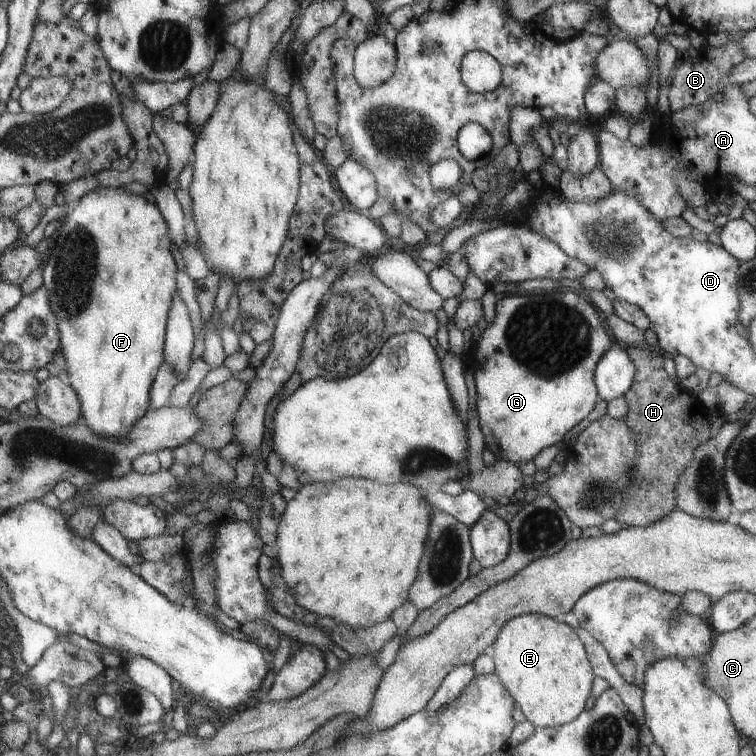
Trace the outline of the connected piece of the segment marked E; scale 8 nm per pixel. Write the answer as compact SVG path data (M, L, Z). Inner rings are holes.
M526 613L504 626L493 648L495 673L536 727L555 727L584 711L595 672L585 643L572 626L556 622L554 617Z

